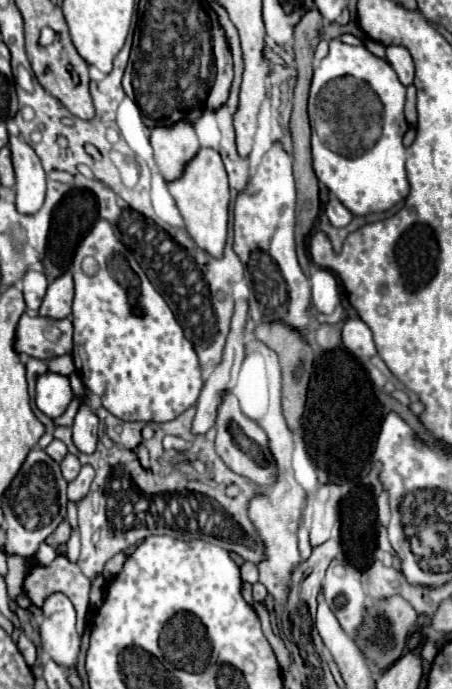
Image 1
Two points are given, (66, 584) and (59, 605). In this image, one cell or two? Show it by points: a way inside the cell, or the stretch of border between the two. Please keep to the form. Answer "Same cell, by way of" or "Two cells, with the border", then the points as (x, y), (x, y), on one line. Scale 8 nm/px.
Two cells, with the border (42, 609), (45, 600), (49, 596), (55, 595), (57, 592), (64, 594), (73, 603), (76, 610), (76, 630), (78, 634), (82, 635)

